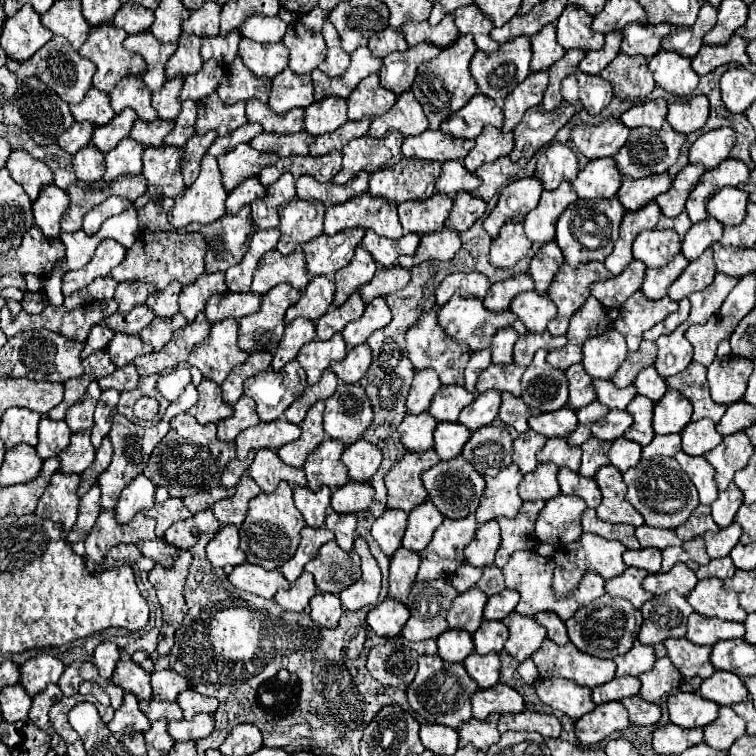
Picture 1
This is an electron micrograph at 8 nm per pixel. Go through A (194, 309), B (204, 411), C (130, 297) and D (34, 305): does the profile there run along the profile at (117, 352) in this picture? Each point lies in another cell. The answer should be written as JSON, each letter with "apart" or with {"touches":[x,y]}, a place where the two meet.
{"A":"apart","B":"apart","C":"apart","D":"apart"}

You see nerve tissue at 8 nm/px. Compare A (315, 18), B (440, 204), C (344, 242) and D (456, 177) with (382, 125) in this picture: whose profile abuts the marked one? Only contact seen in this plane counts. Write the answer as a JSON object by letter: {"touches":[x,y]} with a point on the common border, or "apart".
{"A":"apart","B":"apart","C":"apart","D":"apart"}

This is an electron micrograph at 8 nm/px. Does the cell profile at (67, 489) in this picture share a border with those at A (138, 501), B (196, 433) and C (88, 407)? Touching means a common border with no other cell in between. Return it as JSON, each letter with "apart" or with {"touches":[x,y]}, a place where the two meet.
{"A":"apart","B":"apart","C":"apart"}

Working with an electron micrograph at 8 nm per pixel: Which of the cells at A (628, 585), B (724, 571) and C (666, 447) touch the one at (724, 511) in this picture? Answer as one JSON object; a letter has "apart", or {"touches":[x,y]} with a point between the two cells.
{"A":"apart","B":"apart","C":"apart"}

